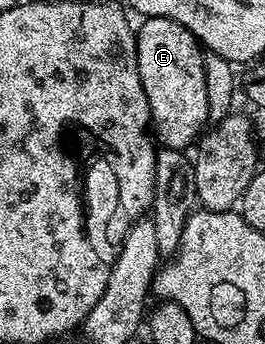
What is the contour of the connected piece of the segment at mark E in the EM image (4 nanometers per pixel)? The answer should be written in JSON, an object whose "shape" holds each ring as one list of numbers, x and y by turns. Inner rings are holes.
{"shape":[[152,17,141,23,136,28,138,69,148,98,153,135,161,147,189,149,189,144,191,147,203,135,210,120,208,86,204,86,203,49,197,37,180,22]]}

